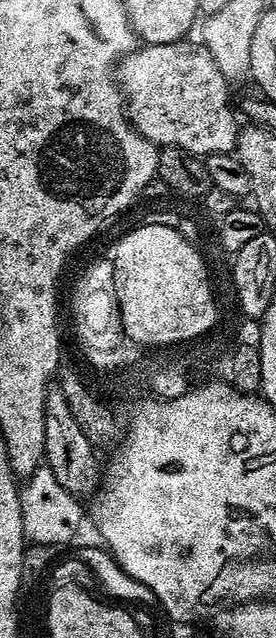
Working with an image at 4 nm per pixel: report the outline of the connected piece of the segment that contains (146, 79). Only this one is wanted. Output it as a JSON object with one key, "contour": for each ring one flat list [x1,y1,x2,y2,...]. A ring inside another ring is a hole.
{"contour":[[189,41,153,46,145,44,132,50,117,63,115,77,121,87,125,112,138,134,158,147,178,146,198,156,215,152,230,153,236,147,239,137,237,118,229,107,231,83,223,76,223,72,219,72,219,64,215,64,206,46]]}

